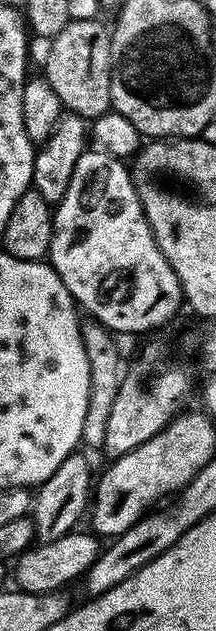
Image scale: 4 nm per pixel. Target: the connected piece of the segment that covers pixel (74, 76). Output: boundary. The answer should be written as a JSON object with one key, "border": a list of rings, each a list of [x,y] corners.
{"border":[[[71,20],[59,36],[49,41],[44,79],[56,90],[63,109],[92,122],[111,111],[110,103],[110,33],[111,29],[97,20]]]}

